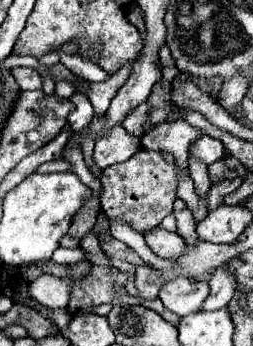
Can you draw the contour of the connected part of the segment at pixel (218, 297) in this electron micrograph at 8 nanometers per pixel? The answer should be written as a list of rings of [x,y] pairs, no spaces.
[[[218,267],[212,273],[210,279],[210,295],[206,299],[206,303],[202,305],[204,311],[214,311],[214,309],[222,309],[228,305],[230,295],[234,295],[236,291],[236,275],[232,275],[232,269],[226,267]]]

